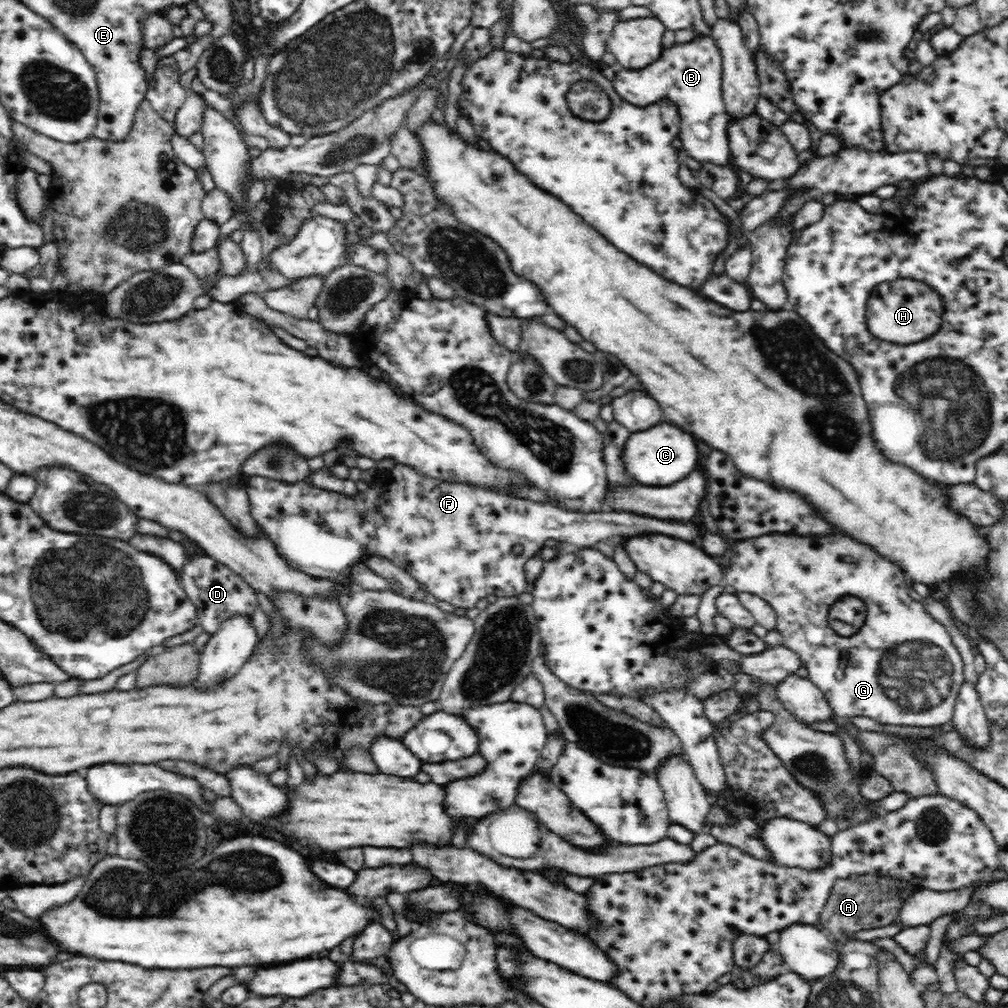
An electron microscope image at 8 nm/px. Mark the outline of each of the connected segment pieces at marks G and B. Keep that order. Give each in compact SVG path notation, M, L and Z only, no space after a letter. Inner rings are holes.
M782 533L766 534L756 539L747 539L735 542L728 550L730 566L724 569L724 584L733 586L737 591L746 591L754 593L766 600L776 613L776 628L782 634L782 645L795 650L802 661L802 665L808 670L808 676L823 693L831 712L834 712L842 721L848 721L855 716L868 716L876 720L878 724L892 724L892 726L941 726L950 723L953 720L953 710L956 704L957 692L963 677L963 662L960 652L950 638L948 630L944 625L938 623L924 608L922 601L914 600L908 594L906 586L905 572L894 564L894 561L888 560L884 553L872 548L870 544L861 544L859 541L852 540L846 535L786 535ZM850 594L858 596L864 600L866 606L866 616L864 624L858 628L858 632L850 636L842 636L832 629L828 622L830 605L836 598Z
M702 33L690 42L674 42L670 48L662 48L657 60L644 68L618 70L611 83L624 103L641 106L658 99L672 100L680 113L680 145L688 156L700 163L728 165L731 164L729 115L723 103L722 68L723 59L715 37Z

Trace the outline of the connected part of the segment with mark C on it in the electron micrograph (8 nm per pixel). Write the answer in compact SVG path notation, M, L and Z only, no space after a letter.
M660 422L647 429L632 431L622 447L620 462L624 472L636 482L646 486L666 486L680 480L682 476L688 476L688 472L694 470L698 464L698 448L690 434L678 430L676 426Z

